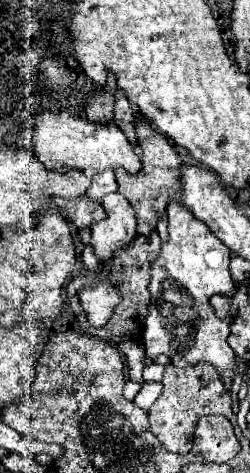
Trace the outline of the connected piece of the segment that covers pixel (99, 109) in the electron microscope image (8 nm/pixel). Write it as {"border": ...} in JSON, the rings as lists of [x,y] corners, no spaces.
{"border":[[[108,73],[106,85],[94,85],[96,91],[92,93],[92,99],[84,107],[84,113],[94,123],[112,123],[112,101],[114,101],[114,89],[116,89],[116,77]]]}

